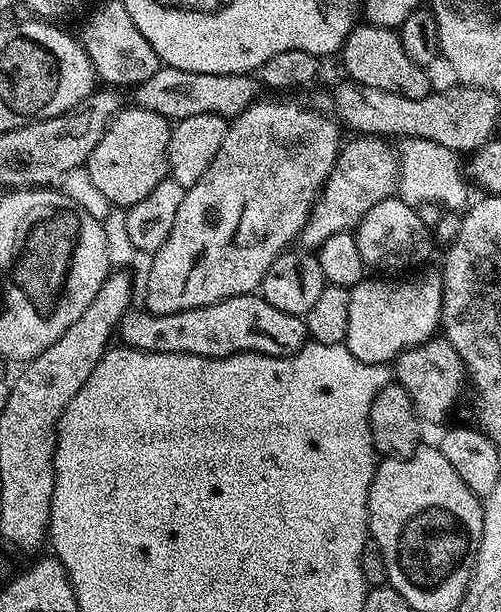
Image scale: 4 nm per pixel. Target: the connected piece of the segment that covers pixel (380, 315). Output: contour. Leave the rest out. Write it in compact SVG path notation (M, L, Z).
M413 274L408 278L366 278L360 280L356 286L349 289L349 318L347 318L347 338L345 339L344 347L348 352L355 357L359 362L364 364L383 364L388 365L390 362L396 361L397 357L403 352L408 352L411 348L418 348L421 344L426 344L427 341L434 339L438 335L441 327L441 307L443 306L443 290L441 289L440 275L433 276L417 276L421 274Z

